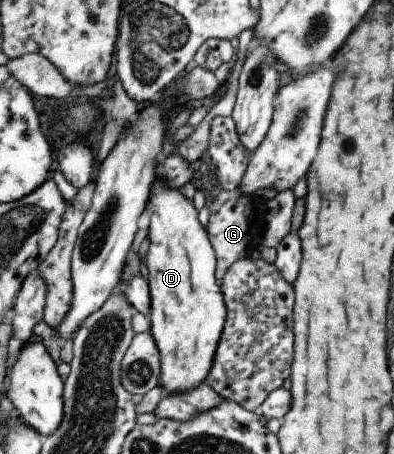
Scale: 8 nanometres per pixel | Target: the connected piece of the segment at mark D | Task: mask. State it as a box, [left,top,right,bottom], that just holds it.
[145,174,228,394]

